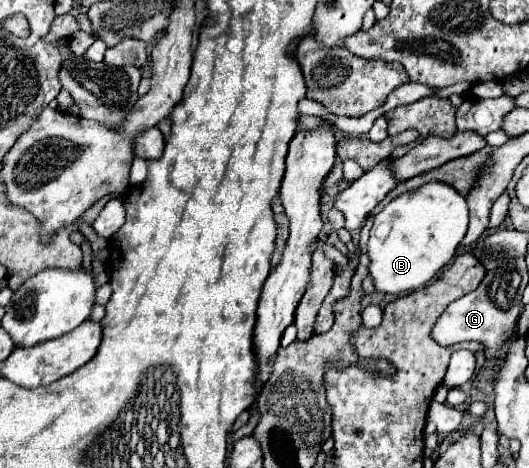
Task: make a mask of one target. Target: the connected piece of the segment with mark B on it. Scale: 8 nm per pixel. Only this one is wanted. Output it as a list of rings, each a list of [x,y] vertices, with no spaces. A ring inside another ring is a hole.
[[[428,182],[418,190],[406,192],[392,200],[380,214],[374,216],[374,224],[368,240],[368,258],[370,258],[370,278],[374,282],[376,292],[380,294],[404,294],[416,288],[422,288],[428,280],[432,280],[442,266],[450,262],[456,252],[456,246],[464,238],[468,228],[468,206],[462,194],[452,190],[452,186],[444,182]]]

